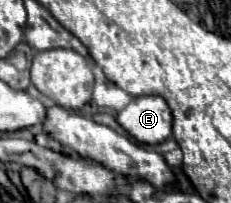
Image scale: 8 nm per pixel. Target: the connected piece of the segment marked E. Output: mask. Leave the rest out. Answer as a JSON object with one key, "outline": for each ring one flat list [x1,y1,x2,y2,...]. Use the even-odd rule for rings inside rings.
{"outline":[[158,95,134,97,126,109,116,115,116,121,138,141,156,145,172,133,172,113,166,101]]}

